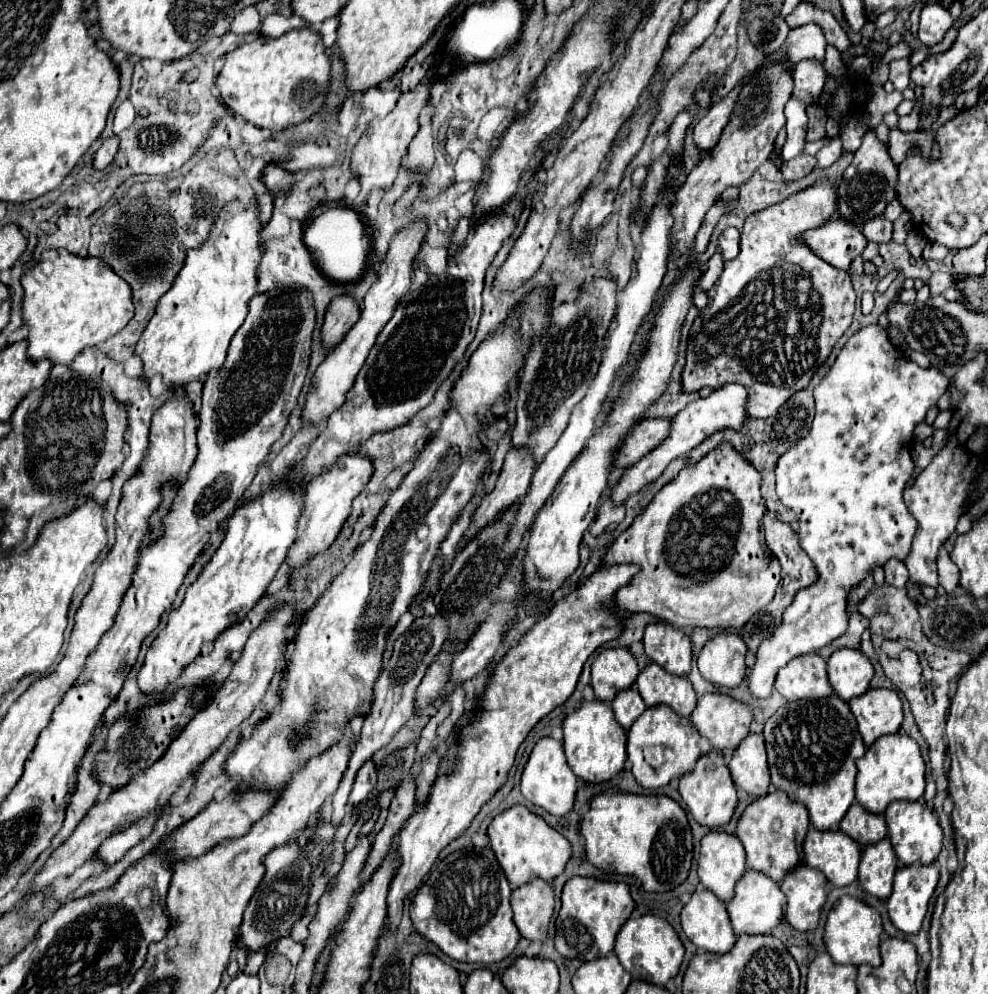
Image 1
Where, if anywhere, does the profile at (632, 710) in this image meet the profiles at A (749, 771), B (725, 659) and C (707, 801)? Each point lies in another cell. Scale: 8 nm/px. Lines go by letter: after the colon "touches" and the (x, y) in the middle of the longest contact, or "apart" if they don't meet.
A: apart
B: apart
C: apart

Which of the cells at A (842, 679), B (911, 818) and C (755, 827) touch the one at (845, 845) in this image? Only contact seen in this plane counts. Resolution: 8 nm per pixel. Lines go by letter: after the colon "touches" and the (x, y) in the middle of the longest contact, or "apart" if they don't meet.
A: apart
B: apart
C: touches (802, 844)

